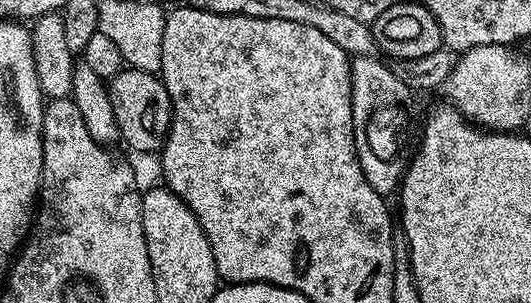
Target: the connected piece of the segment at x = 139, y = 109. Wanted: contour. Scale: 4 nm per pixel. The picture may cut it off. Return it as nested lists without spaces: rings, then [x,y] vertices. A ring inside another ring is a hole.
[[[124,67],[107,86],[122,143],[132,151],[159,152],[172,124],[172,102],[163,80],[155,72]]]

